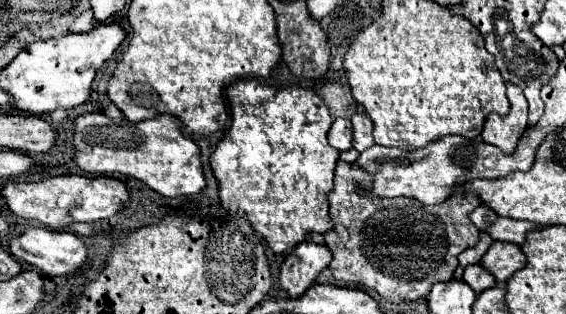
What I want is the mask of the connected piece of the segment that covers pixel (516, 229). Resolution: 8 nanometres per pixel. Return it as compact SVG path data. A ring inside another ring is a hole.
M495 219L485 233L493 239L493 241L505 241L505 243L515 243L521 245L525 241L525 233L535 229L539 225L531 223L531 221L515 221L515 219Z

